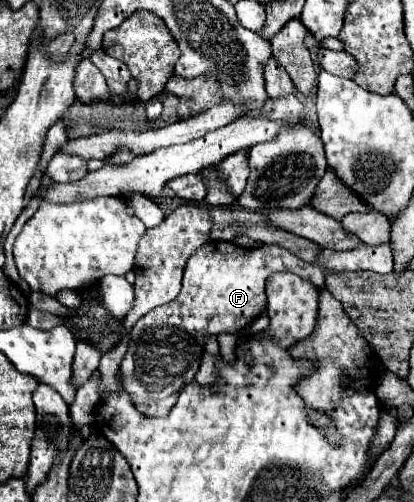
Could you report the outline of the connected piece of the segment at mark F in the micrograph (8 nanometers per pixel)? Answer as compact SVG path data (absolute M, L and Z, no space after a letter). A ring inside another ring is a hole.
M217 241L203 245L187 263L185 275L183 275L183 287L175 301L155 307L147 315L143 315L131 329L129 335L129 349L121 363L121 375L123 375L123 387L127 395L131 397L137 411L141 411L147 417L167 417L169 411L175 405L175 399L179 397L179 391L185 383L191 383L197 369L199 369L199 357L203 353L205 339L209 335L219 333L237 333L243 327L247 327L255 317L261 315L265 309L265 281L277 273L277 271L291 271L303 279L309 279L315 287L323 289L325 283L325 271L357 271L367 269L375 273L391 273L393 271L393 253L391 245L361 245L351 251L329 251L323 249L319 255L319 263L305 263L297 255L289 253L287 249L279 245L263 245L259 249L245 249L231 241Z

